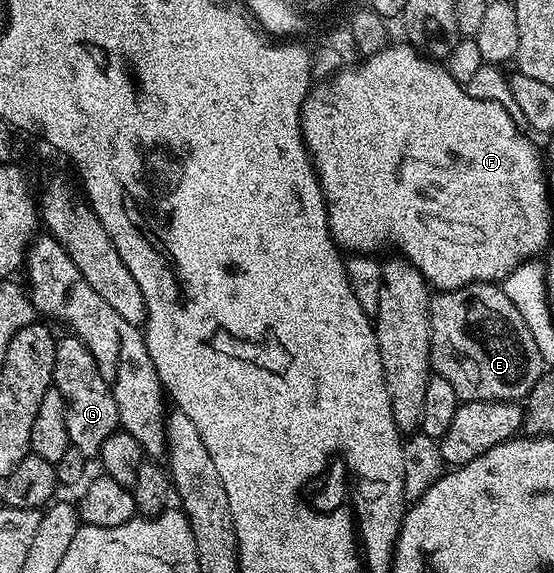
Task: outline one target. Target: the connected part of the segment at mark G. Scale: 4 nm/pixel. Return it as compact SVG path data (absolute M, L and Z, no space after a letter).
M64 334L55 344L55 360L53 361L53 385L65 397L67 406L67 428L71 438L71 446L81 449L88 457L98 456L110 435L120 430L117 401L113 401L113 393L101 375L101 369L95 364L93 353L77 336Z

